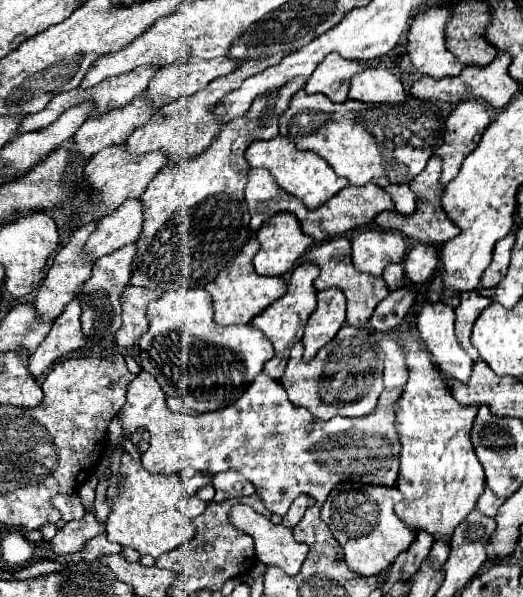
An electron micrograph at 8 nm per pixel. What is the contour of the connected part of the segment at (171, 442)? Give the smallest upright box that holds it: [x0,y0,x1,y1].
[108,372,399,516]

